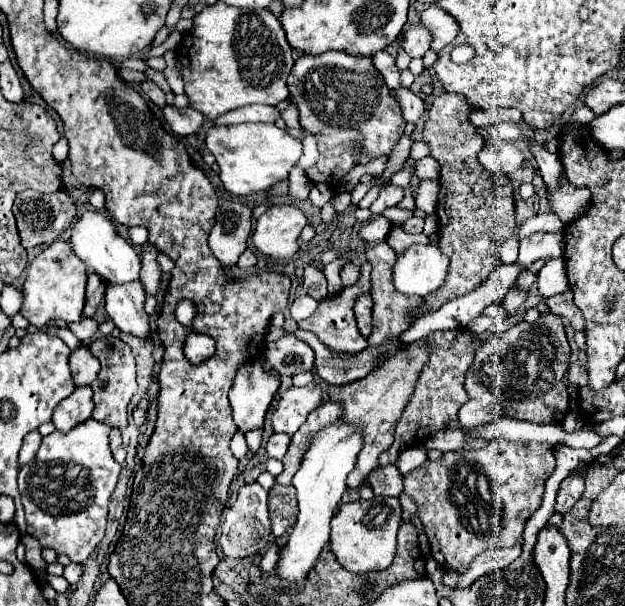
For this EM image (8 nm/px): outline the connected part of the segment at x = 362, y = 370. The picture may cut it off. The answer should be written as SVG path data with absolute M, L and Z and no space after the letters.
M296 330L296 332L288 332L288 334L296 336L312 346L312 350L316 352L316 372L328 384L342 386L346 382L354 382L354 380L366 376L378 364L376 352L372 352L372 350L340 356L336 352L330 352L312 332Z

